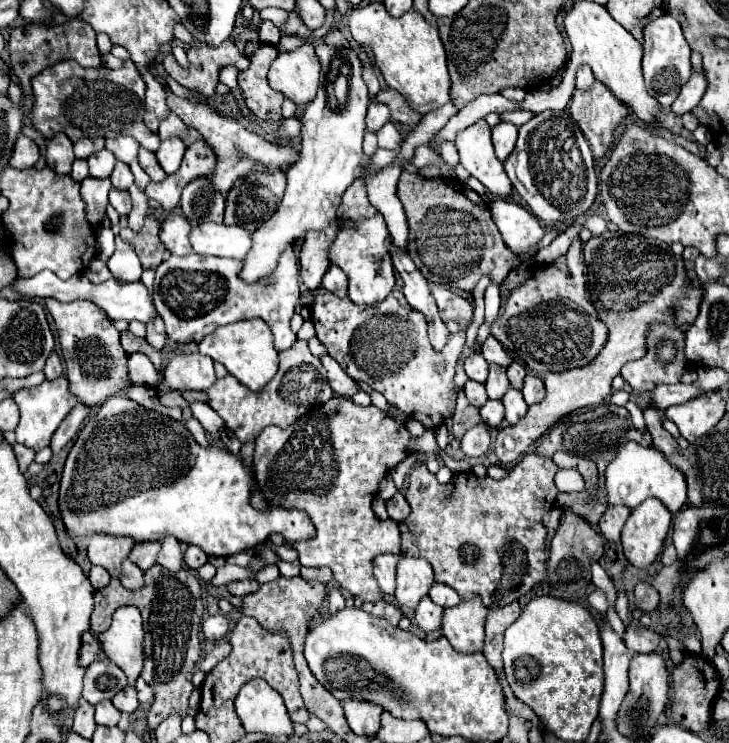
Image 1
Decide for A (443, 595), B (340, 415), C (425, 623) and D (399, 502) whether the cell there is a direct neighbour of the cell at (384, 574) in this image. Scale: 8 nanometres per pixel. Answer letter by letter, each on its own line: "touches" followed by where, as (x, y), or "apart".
A: apart
B: touches (373, 570)
C: apart
D: apart

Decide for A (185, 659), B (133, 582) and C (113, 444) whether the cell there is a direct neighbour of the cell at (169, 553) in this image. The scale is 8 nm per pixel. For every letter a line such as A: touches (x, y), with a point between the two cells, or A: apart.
A: touches (168, 569)
B: apart
C: touches (173, 537)

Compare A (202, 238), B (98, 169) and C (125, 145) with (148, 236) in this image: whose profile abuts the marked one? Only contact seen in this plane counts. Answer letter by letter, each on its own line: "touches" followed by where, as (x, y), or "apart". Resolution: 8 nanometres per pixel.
A: apart
B: apart
C: apart

